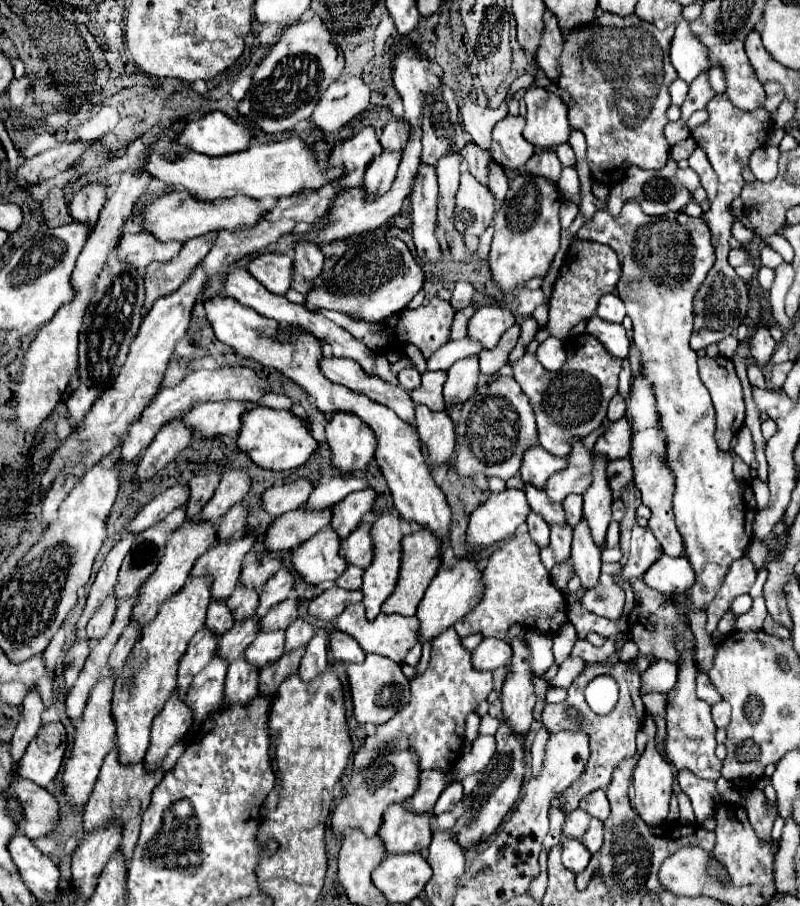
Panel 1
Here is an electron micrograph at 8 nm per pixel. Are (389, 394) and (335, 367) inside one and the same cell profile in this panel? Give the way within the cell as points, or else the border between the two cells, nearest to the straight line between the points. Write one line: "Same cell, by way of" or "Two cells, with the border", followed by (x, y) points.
Same cell, by way of (364, 383)

